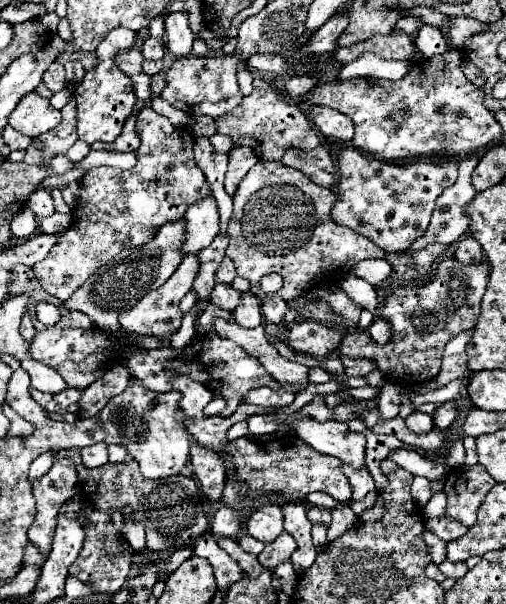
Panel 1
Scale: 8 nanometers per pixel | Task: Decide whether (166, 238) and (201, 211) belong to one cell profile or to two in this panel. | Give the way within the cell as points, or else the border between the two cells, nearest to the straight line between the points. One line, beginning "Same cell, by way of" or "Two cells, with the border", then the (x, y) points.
Two cells, with the border (184, 218), (186, 221), (186, 233), (184, 238), (185, 243), (183, 243), (182, 246), (182, 252), (184, 256)

